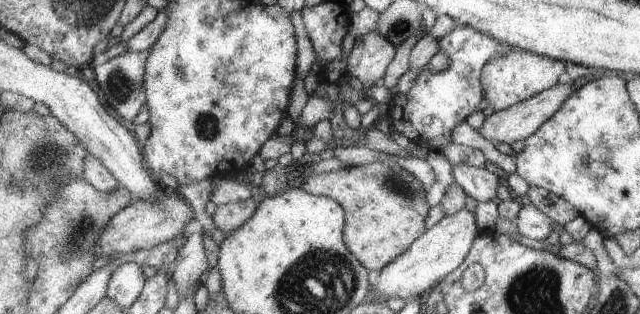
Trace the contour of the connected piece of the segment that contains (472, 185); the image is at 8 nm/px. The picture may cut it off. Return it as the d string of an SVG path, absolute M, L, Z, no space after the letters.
M466 165L452 166L454 182L460 185L467 196L479 203L485 203L496 198L501 178L485 168L475 168Z

